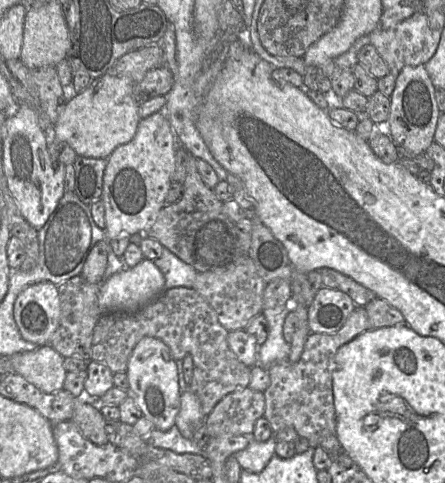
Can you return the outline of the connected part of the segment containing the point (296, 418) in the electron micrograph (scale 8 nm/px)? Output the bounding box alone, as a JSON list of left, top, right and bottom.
[264,306,369,448]

